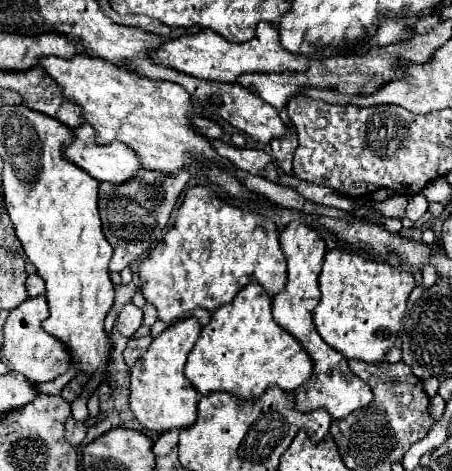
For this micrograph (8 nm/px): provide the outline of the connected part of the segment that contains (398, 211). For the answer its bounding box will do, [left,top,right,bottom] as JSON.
[374,195,408,217]

